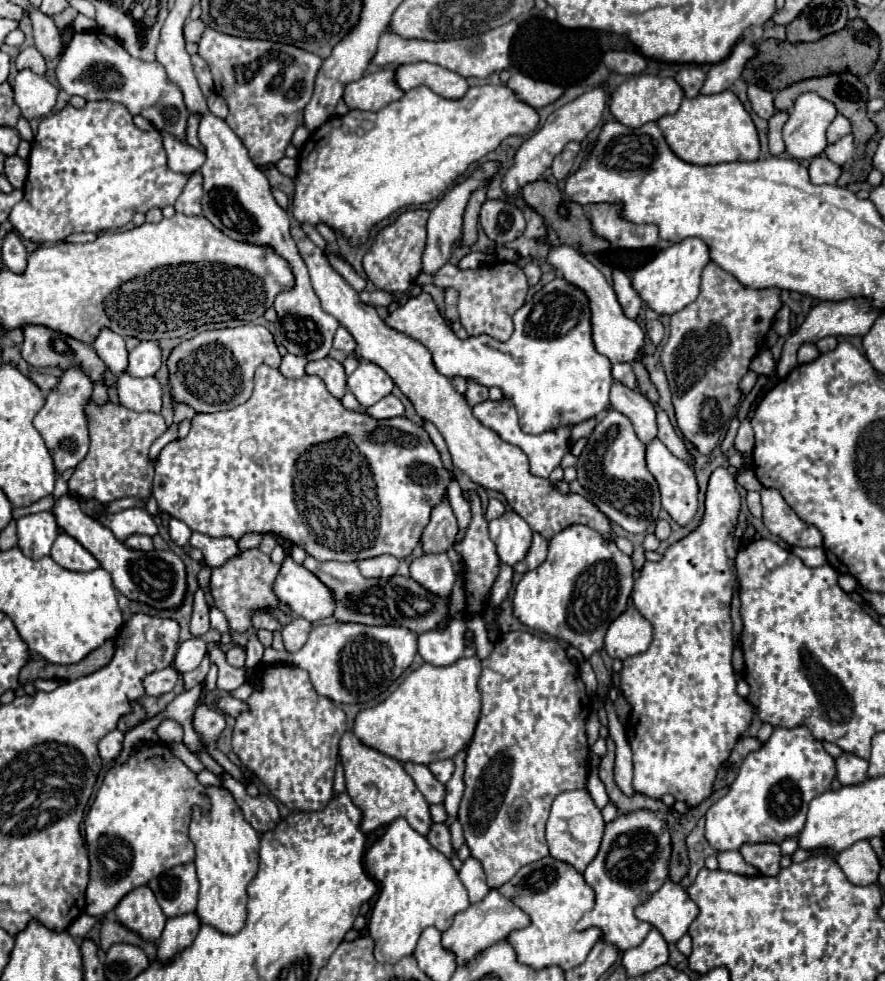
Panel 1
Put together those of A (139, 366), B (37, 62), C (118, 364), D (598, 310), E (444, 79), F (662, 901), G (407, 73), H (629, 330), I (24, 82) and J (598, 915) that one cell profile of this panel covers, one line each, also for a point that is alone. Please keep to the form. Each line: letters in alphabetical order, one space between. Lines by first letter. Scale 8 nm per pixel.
A
B
C
D H
E G
F
I
J

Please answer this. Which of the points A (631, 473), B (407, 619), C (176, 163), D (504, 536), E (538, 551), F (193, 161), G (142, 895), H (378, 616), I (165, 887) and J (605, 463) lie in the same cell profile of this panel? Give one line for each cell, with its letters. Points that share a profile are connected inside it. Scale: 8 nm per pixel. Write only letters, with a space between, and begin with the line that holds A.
A J
B H
C F
D
E
G
I

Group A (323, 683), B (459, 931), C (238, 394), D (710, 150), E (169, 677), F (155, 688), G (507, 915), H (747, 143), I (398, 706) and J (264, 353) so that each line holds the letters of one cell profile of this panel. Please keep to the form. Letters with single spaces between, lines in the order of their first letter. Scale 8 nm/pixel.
A
B G
C J
D H
E F
I

